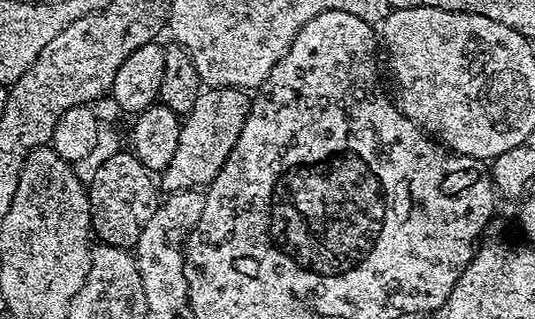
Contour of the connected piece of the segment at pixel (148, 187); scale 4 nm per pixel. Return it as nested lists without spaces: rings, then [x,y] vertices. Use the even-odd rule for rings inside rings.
[[[113,152],[110,160],[94,172],[87,188],[95,237],[105,246],[135,247],[142,236],[142,228],[146,228],[146,220],[154,216],[158,205],[158,182],[153,171],[147,170],[131,152]]]

